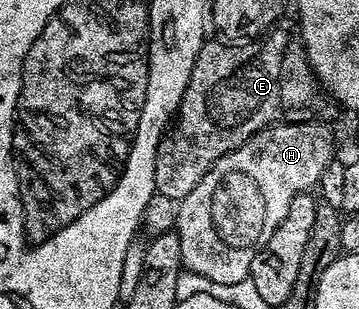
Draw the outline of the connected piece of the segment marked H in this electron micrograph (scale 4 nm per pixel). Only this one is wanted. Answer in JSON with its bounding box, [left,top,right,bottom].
[174,120,333,286]

